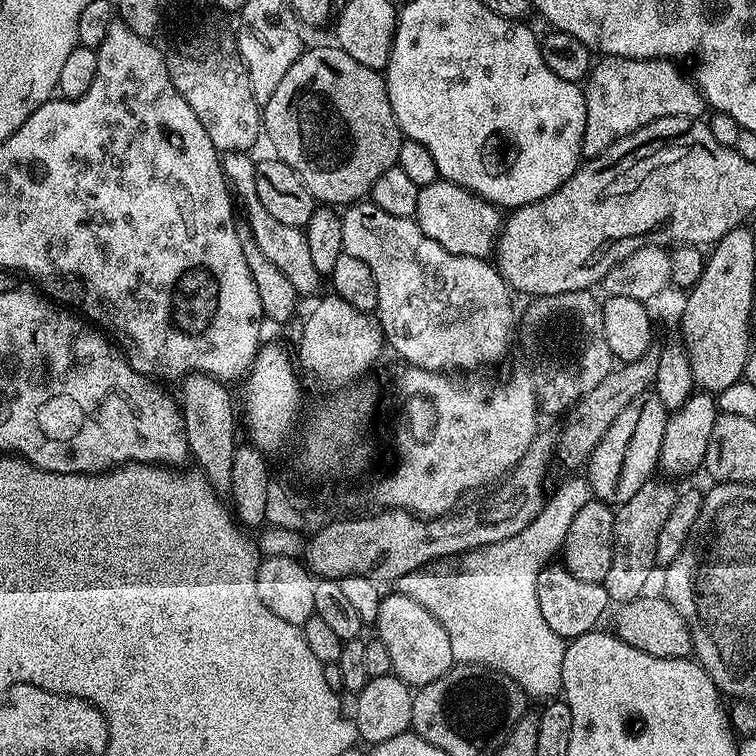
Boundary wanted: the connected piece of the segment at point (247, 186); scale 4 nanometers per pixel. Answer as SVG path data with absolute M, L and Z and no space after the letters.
M229 152L222 160L224 177L228 180L235 203L238 205L239 211L241 208L245 218L248 219L245 220L246 226L252 231L254 242L258 242L258 250L262 250L262 254L266 254L266 258L270 258L270 262L274 262L274 266L278 266L278 270L282 270L282 274L286 274L290 286L294 286L296 293L301 297L312 295L315 297L321 291L319 288L322 278L314 267L314 261L310 255L310 245L306 242L301 229L278 222L278 218L273 218L266 210L266 206L262 206L261 200L258 199L256 164L250 157L248 152Z

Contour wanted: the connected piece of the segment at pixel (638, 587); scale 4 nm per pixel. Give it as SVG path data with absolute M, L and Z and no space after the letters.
M653 478L647 480L642 486L642 490L638 490L638 494L634 494L634 498L630 498L625 504L619 505L615 509L616 520L612 523L614 530L614 542L612 549L614 550L614 558L610 562L610 570L606 573L604 579L604 588L608 592L609 601L615 602L617 605L629 604L631 600L645 595L648 579L652 576L652 568L657 567L656 551L658 550L658 534L662 534L662 526L666 520L670 518L670 512L674 510L678 488L672 484L667 484L664 480Z

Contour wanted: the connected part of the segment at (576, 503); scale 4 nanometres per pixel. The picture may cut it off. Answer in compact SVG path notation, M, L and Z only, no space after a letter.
M574 474L570 480L566 481L556 493L549 495L544 502L544 509L538 514L538 518L534 518L534 522L530 522L530 526L526 526L526 530L522 530L518 534L514 534L514 538L506 538L506 542L498 542L491 544L485 548L478 548L475 552L467 553L463 557L464 569L461 572L456 572L449 578L448 584L440 576L435 576L434 573L428 572L432 570L421 570L412 572L408 576L403 576L398 581L398 588L403 595L414 598L414 602L421 604L426 610L430 610L430 614L434 614L434 618L438 618L438 622L446 630L446 634L450 634L450 650L452 651L453 661L461 664L484 664L487 668L493 668L499 672L505 672L510 678L514 678L514 682L518 682L518 686L522 686L522 690L533 701L548 702L553 698L559 697L562 692L562 658L564 657L565 637L554 634L554 630L550 630L550 626L546 622L546 618L542 618L542 610L538 606L538 573L545 564L553 559L552 556L561 551L564 546L564 539L570 530L570 522L574 522L574 514L578 514L578 510L582 510L582 506L586 506L586 502L590 502L594 497L592 495L592 487L588 481L587 475Z

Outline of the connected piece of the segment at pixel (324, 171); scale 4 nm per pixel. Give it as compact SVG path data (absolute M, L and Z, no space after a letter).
M339 46L331 47L312 48L309 52L308 49L301 51L294 66L290 66L290 70L286 70L286 75L282 77L282 82L278 82L278 90L274 90L270 102L262 105L262 132L266 140L268 136L273 150L276 151L273 152L275 159L286 162L286 166L290 166L290 170L294 170L294 174L298 174L298 178L302 178L302 182L306 186L306 190L310 190L313 200L324 206L347 206L363 201L371 193L374 182L378 182L378 178L382 178L382 174L386 174L386 170L397 167L398 150L405 137L401 133L398 122L394 118L394 110L390 106L387 79L377 69L362 66L362 62L350 58L350 54L346 54L346 50L342 50Z

